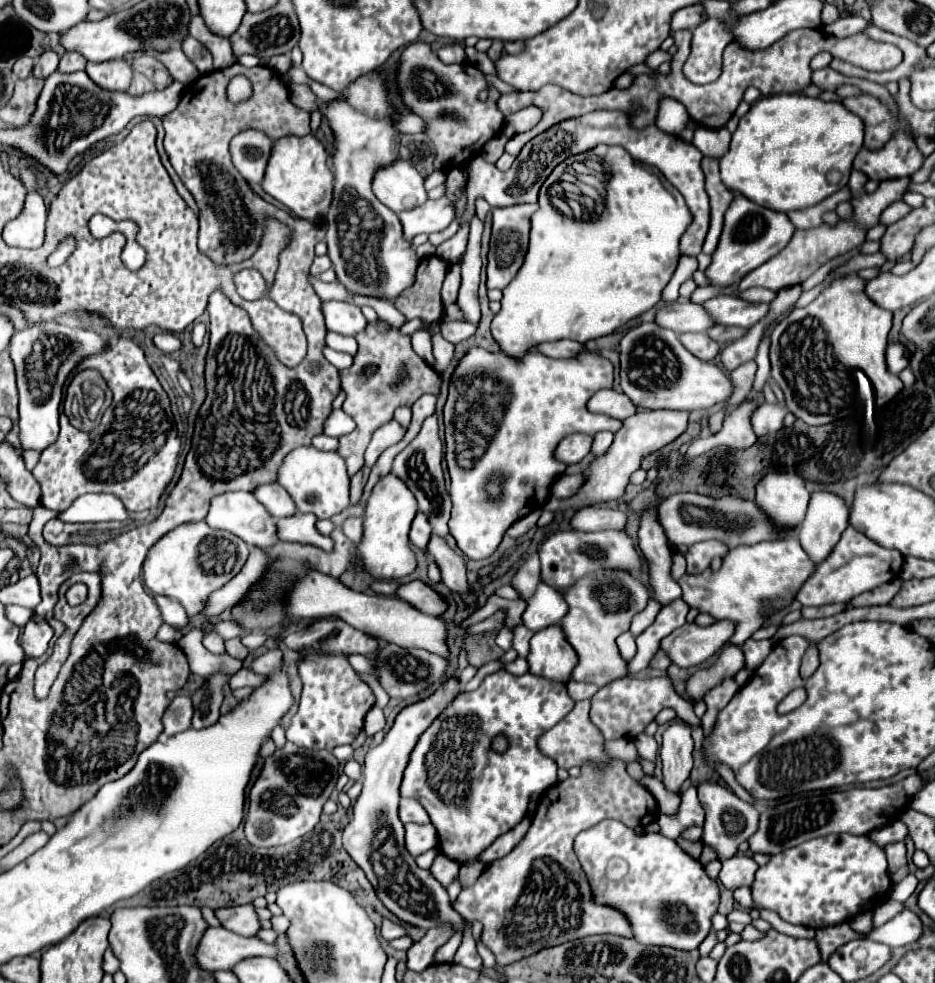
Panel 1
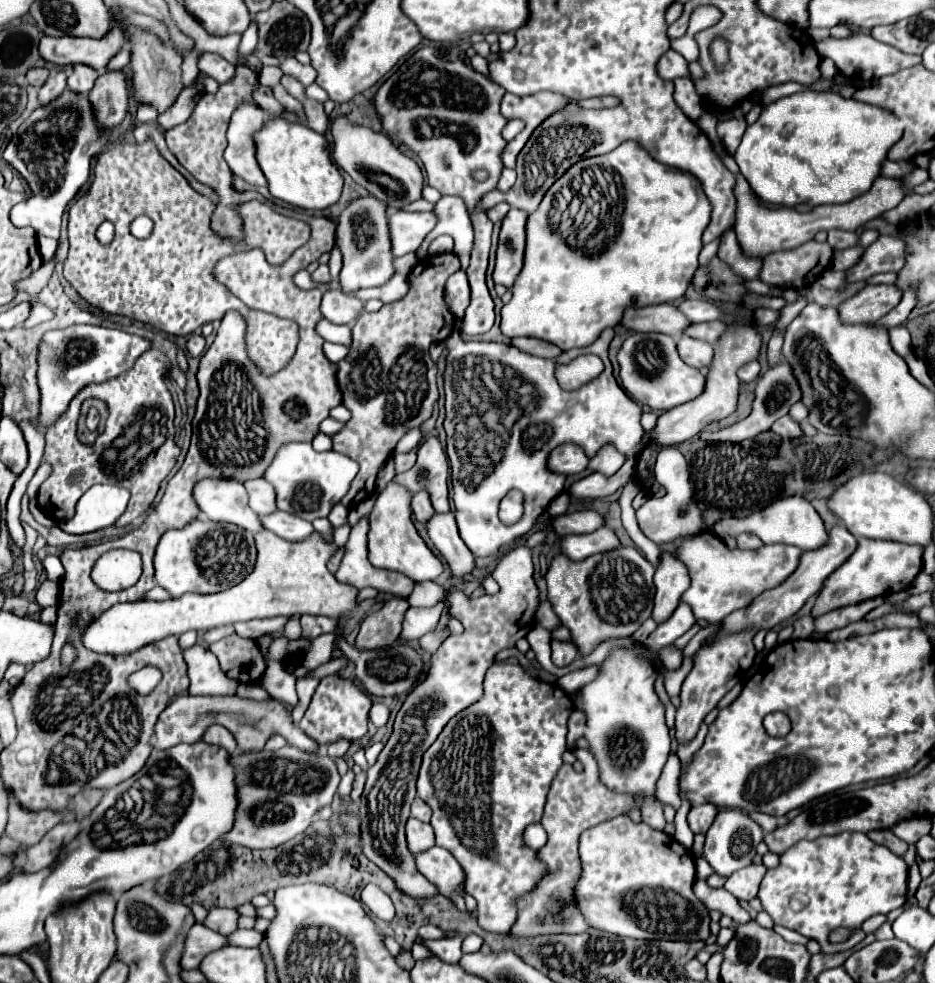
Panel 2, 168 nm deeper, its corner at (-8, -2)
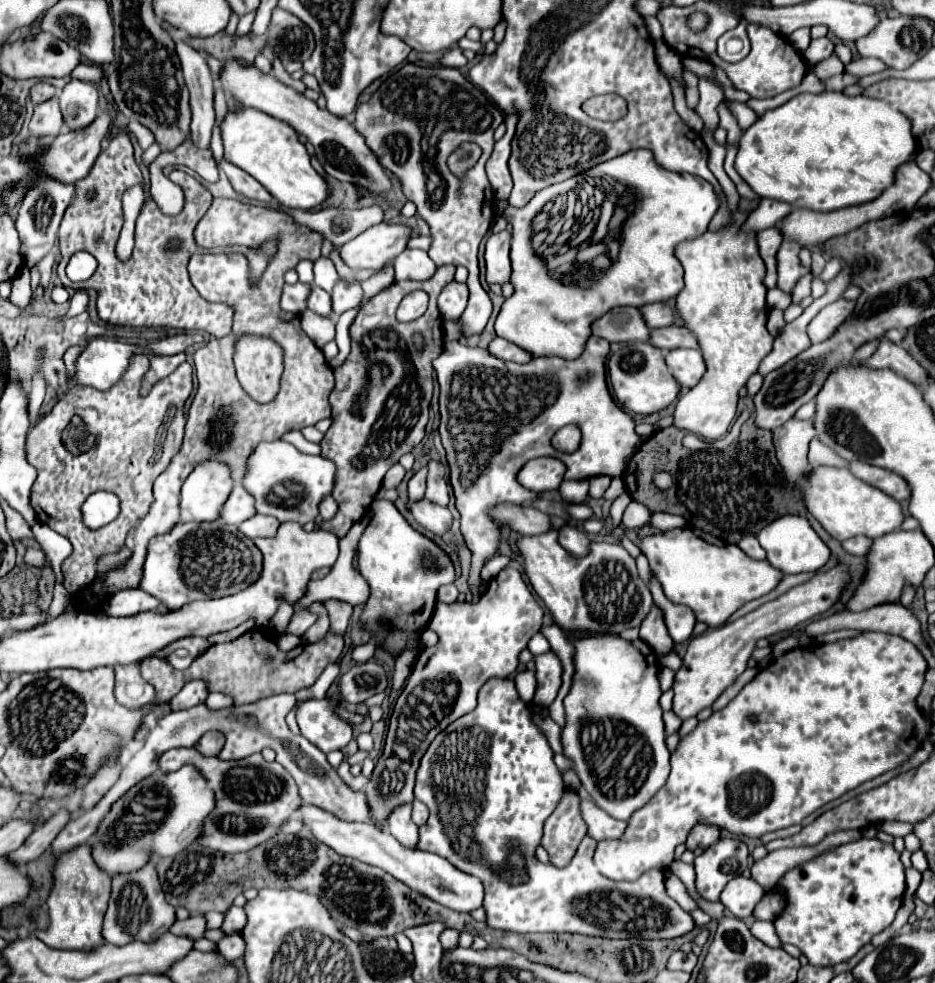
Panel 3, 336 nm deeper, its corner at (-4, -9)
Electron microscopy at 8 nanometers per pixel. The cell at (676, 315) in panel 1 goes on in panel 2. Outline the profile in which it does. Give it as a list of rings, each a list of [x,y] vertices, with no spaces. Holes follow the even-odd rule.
[[[656,304],[626,312],[622,324],[636,332],[662,332],[680,338],[692,322],[674,304]]]

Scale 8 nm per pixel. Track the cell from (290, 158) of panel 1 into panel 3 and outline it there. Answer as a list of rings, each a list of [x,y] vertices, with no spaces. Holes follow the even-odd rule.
[[[240,105],[234,111],[226,111],[224,121],[220,123],[220,135],[224,143],[226,161],[250,173],[282,205],[308,211],[328,197],[326,181],[310,165],[308,149],[300,143],[296,131],[288,123],[272,119],[270,115],[258,109]]]

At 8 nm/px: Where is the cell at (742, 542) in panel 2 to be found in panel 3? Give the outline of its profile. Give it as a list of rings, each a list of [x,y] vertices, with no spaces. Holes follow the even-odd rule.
[[[746,535],[746,539],[742,539],[742,543],[738,543],[738,547],[752,559],[766,559],[766,551],[762,549],[762,545],[758,543],[758,539],[754,535]]]

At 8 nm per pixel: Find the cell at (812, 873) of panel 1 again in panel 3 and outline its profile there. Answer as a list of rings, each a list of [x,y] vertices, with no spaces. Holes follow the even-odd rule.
[[[866,839],[840,845],[800,867],[788,871],[778,889],[786,895],[786,907],[778,921],[774,921],[776,933],[782,943],[796,945],[810,961],[810,965],[828,967],[854,957],[866,943],[872,941],[874,935],[888,929],[896,917],[896,911],[902,905],[902,895],[906,889],[904,881],[904,865],[900,861],[900,853],[890,845],[878,839]]]

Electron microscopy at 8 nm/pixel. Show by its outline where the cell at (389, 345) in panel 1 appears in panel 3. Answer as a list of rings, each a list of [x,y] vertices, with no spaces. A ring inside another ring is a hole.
[[[442,265],[426,283],[394,281],[388,289],[380,291],[366,305],[362,305],[350,325],[352,353],[342,367],[334,369],[336,385],[330,393],[332,425],[320,441],[320,455],[336,465],[332,497],[338,501],[340,509],[332,519],[320,521],[318,527],[332,531],[338,539],[346,537],[350,527],[364,517],[380,489],[384,473],[424,439],[432,399],[432,361],[444,347],[442,319],[436,307],[436,297],[442,287],[454,279],[454,271],[456,265]],[[416,289],[424,289],[430,295],[428,311],[410,323],[400,323],[396,319],[396,309],[404,295]],[[414,333],[422,333],[426,337],[424,353],[414,351],[410,341]]]

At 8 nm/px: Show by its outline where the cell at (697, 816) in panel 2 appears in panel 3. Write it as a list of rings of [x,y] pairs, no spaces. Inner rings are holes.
[[[698,825],[694,827],[694,831],[690,831],[688,841],[686,841],[686,849],[694,851],[696,847],[710,847],[720,839],[720,829],[714,825]]]

